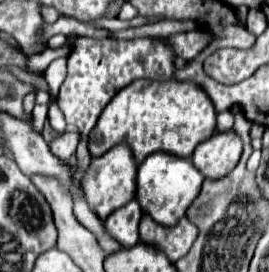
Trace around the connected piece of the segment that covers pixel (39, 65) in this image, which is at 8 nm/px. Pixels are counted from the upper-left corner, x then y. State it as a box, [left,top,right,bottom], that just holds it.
[28,48,66,74]

